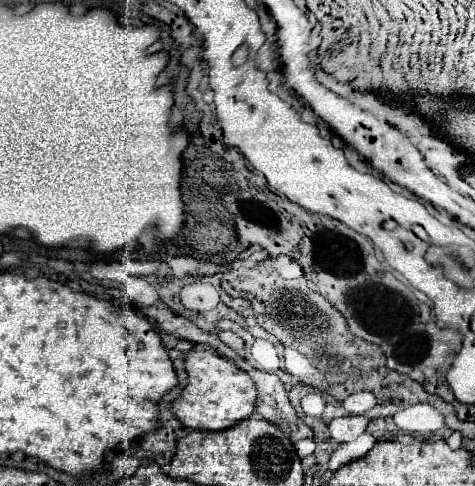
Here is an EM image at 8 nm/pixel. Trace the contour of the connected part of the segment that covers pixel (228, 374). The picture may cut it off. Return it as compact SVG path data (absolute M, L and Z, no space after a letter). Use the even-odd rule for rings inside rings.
M195 347L187 353L185 369L189 373L189 385L171 405L171 411L185 427L197 431L223 431L243 419L249 419L255 413L255 381L245 371L241 371L231 359L217 355L213 349Z

